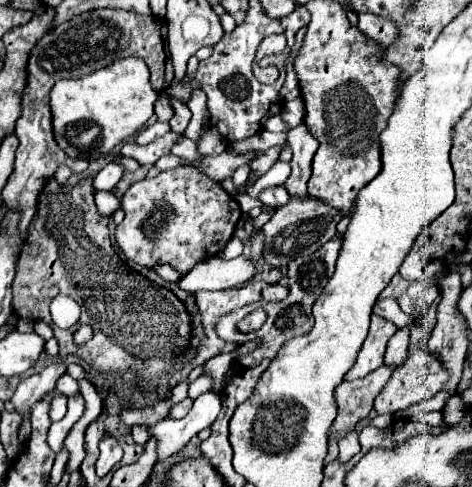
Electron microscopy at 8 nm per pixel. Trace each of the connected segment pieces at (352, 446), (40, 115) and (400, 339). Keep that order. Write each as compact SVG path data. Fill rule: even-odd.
M357 430L347 432L347 436L339 438L339 456L343 462L347 462L351 456L355 456L361 449L359 440L357 440Z
M115 8L91 10L71 18L69 22L59 24L55 30L45 34L33 48L27 66L29 84L23 92L23 112L15 126L15 134L19 138L15 170L3 188L3 202L7 204L7 208L23 210L23 218L19 224L19 230L23 232L23 240L27 236L27 226L31 222L31 216L35 216L37 212L43 184L47 184L47 180L55 176L55 170L61 164L69 166L71 172L75 174L87 170L87 160L67 158L65 152L55 144L55 136L51 128L51 106L49 106L51 88L55 86L55 82L63 78L81 78L125 56L137 56L137 58L141 56L151 68L153 88L163 92L173 82L175 72L173 72L171 52L167 52L167 36L161 32L161 26L165 26L163 20L159 24L153 16L143 16L127 10L115 10Z
M411 324L407 328L399 328L393 338L387 344L387 352L385 352L385 364L403 364L407 358L407 346L409 346L409 332L411 332Z

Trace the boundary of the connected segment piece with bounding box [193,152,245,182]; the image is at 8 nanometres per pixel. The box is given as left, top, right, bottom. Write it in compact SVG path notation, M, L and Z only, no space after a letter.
M223 152L223 154L217 154L217 156L205 156L201 162L195 162L193 166L199 168L203 174L207 174L211 180L223 182L223 178L233 174L243 164L245 164L243 156Z

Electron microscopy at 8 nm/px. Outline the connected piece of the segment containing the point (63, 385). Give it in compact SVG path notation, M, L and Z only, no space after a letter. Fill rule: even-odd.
M63 374L63 376L57 380L55 390L57 390L59 394L63 394L63 396L73 396L73 394L79 392L79 388L77 388L77 380L71 378L71 376L67 376L67 374Z

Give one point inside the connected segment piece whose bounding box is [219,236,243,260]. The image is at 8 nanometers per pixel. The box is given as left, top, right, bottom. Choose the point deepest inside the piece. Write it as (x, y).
(235, 247)

